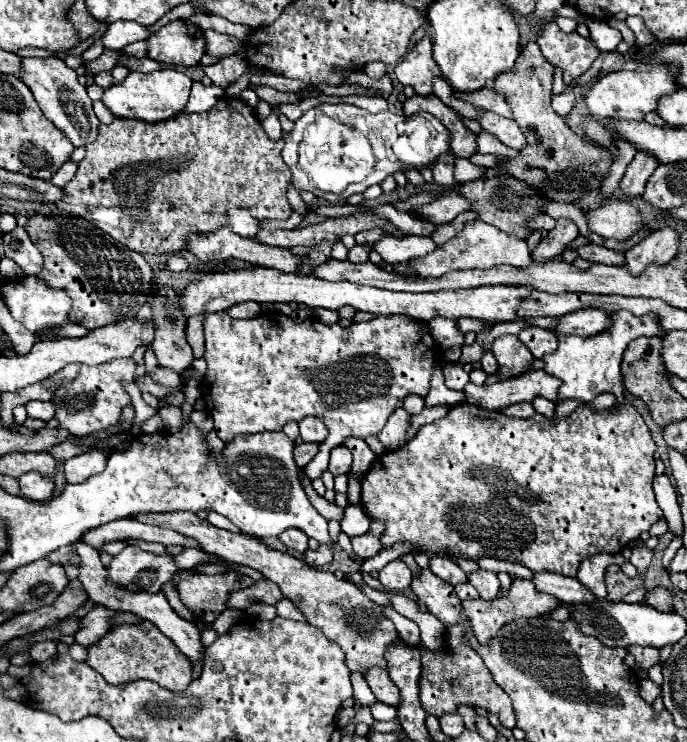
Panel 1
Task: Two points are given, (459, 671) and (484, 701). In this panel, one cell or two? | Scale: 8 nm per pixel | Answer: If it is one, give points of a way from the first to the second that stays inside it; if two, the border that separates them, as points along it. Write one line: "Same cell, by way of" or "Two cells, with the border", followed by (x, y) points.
Same cell, by way of (467, 691)

